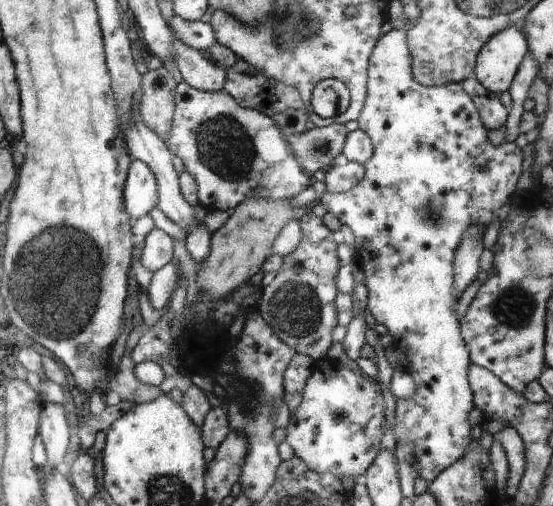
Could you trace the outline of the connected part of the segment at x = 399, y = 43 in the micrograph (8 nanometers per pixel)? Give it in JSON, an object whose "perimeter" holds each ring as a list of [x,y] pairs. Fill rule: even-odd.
{"perimeter":[[[391,30],[384,36],[377,39],[377,45],[373,47],[373,53],[369,57],[368,69],[368,97],[365,99],[365,107],[357,119],[359,128],[365,131],[373,143],[373,156],[364,164],[365,174],[361,183],[355,185],[349,192],[335,194],[325,192],[317,203],[321,203],[328,213],[338,217],[342,224],[348,225],[355,237],[356,251],[362,257],[360,265],[364,272],[364,280],[368,289],[368,301],[365,306],[374,316],[375,323],[382,323],[392,335],[394,343],[399,348],[405,348],[407,354],[407,366],[403,371],[410,374],[416,383],[416,391],[409,399],[398,398],[394,415],[394,425],[392,431],[394,439],[397,441],[409,442],[415,451],[415,462],[419,475],[428,483],[436,479],[438,475],[444,473],[448,466],[452,466],[460,458],[464,457],[465,451],[470,445],[470,423],[468,423],[468,413],[474,409],[472,405],[471,384],[469,383],[469,367],[472,365],[472,357],[469,355],[469,348],[462,339],[456,309],[459,297],[455,294],[455,271],[453,270],[454,253],[456,247],[464,241],[465,231],[473,224],[480,224],[484,229],[491,222],[494,216],[499,216],[499,209],[502,204],[509,200],[516,200],[519,193],[523,190],[520,185],[522,175],[522,160],[524,155],[522,149],[518,148],[514,142],[502,143],[494,146],[489,142],[489,135],[481,120],[480,111],[476,111],[476,104],[473,98],[464,88],[464,83],[449,83],[443,86],[426,86],[419,84],[413,75],[411,57],[408,49],[408,35],[406,31]]]}

